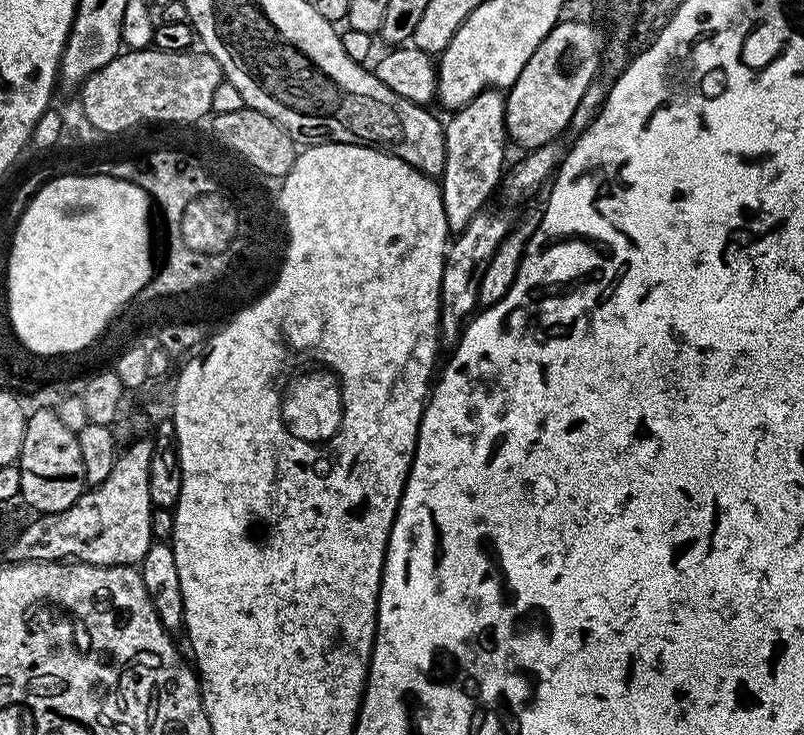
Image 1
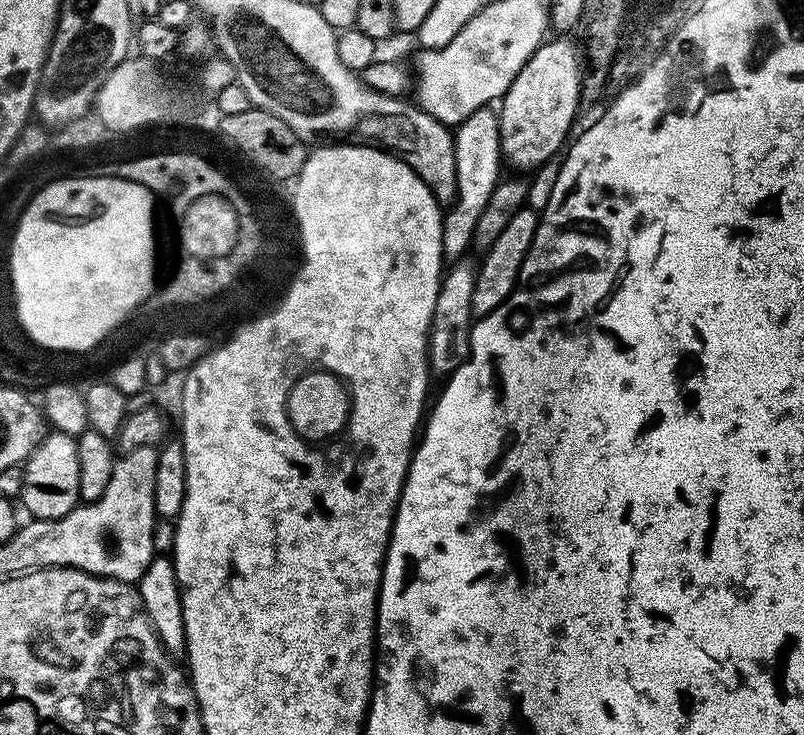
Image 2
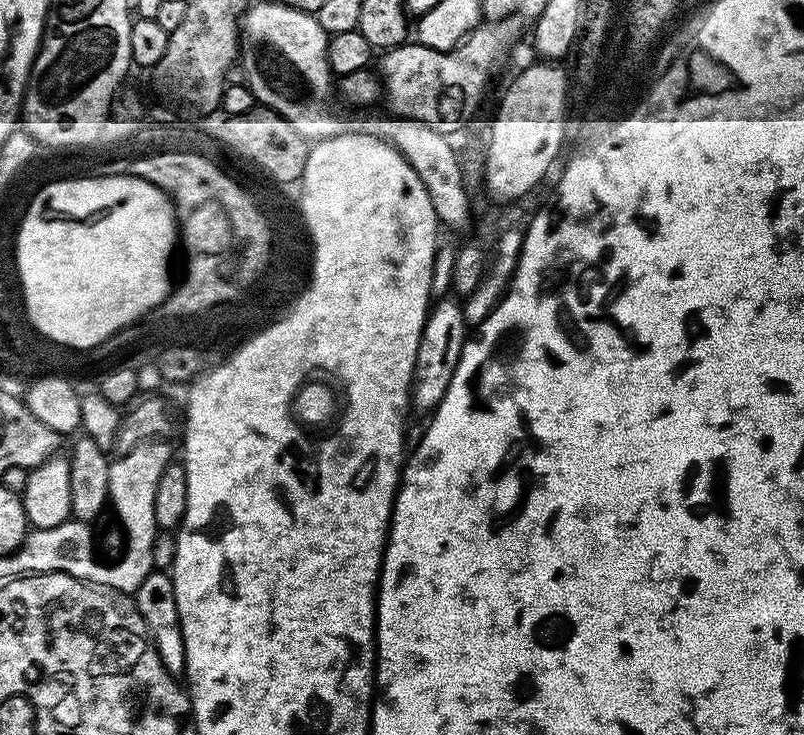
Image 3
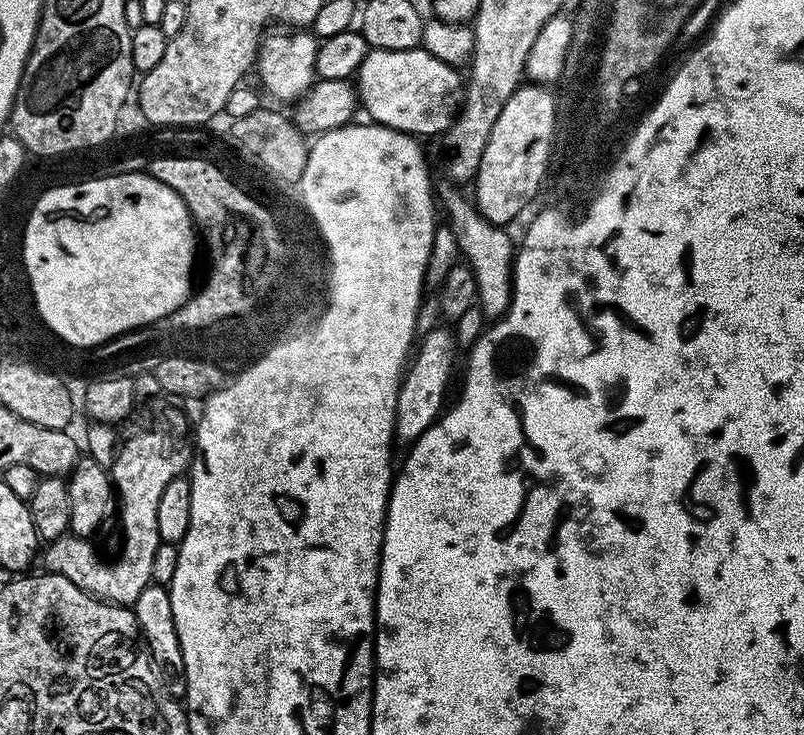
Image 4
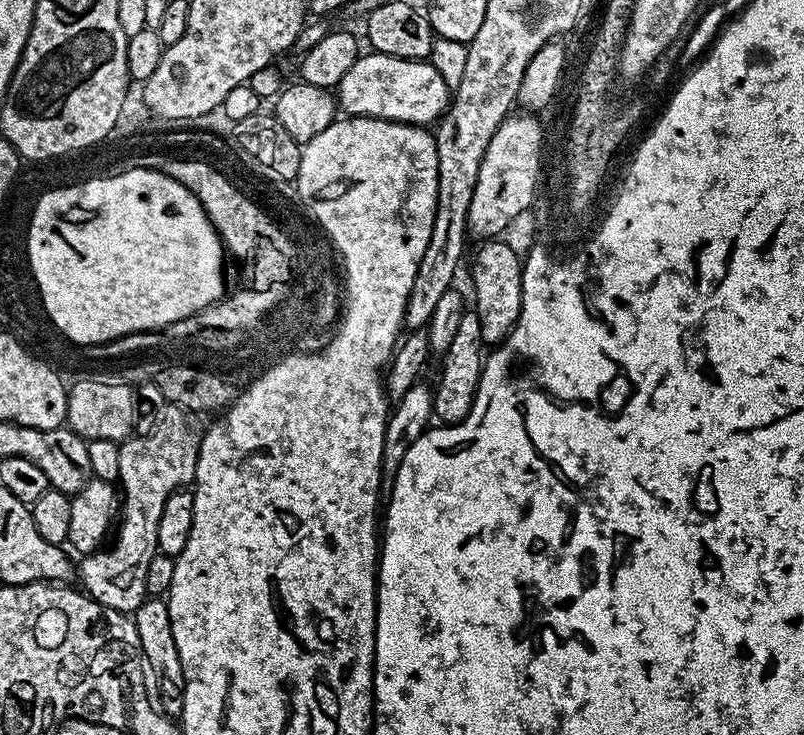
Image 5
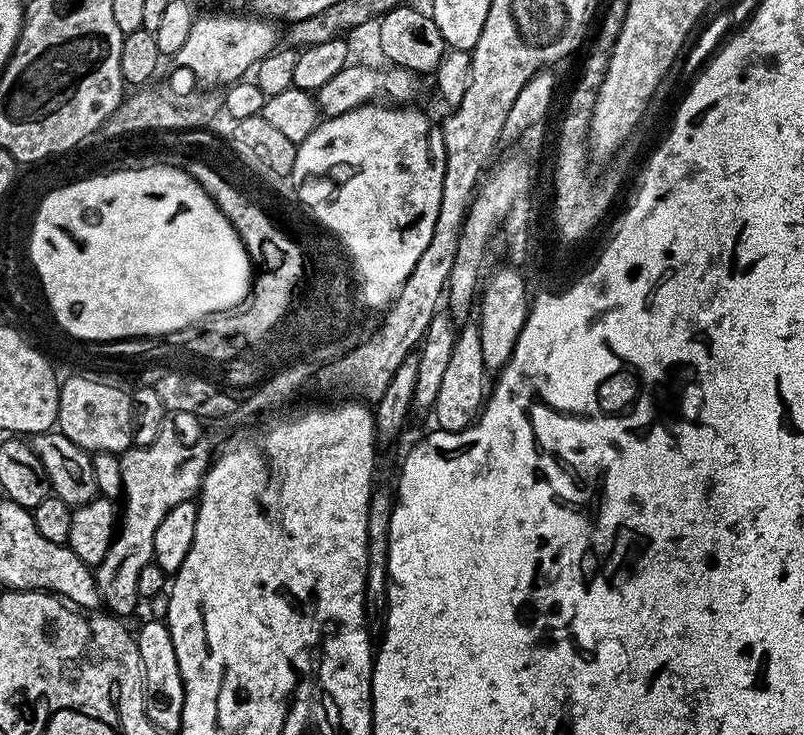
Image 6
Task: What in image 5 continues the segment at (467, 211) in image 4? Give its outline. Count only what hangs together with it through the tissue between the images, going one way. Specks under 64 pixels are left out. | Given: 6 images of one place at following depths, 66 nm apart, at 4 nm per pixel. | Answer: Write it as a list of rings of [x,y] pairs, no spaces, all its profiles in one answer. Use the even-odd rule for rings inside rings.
[[[503,239],[485,240],[479,245],[472,260],[472,284],[476,287],[474,311],[481,320],[481,338],[488,346],[505,340],[508,331],[516,325],[522,310],[522,274],[524,265],[519,256],[504,244]]]

